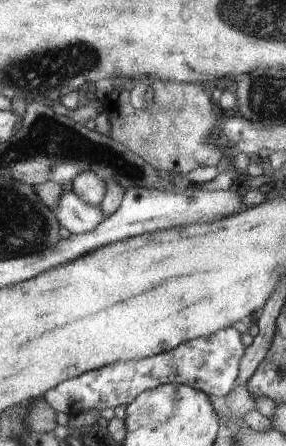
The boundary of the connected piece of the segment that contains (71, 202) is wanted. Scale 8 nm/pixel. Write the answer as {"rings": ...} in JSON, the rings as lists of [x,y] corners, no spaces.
{"rings":[[[74,190],[61,195],[57,211],[62,226],[77,235],[94,231],[108,217],[102,205],[89,203]]]}

